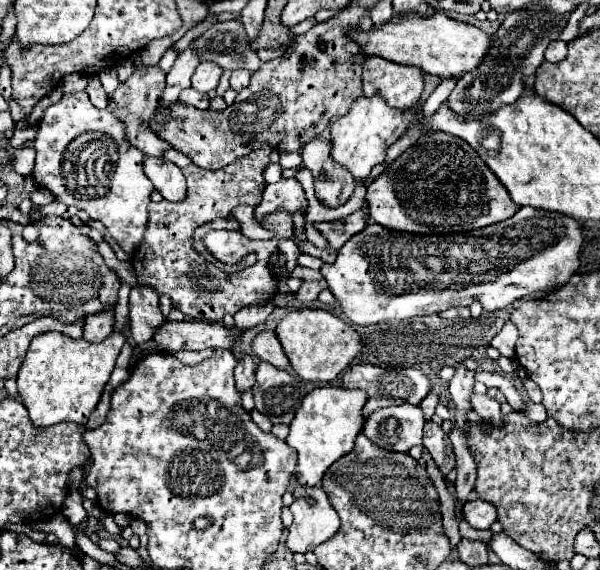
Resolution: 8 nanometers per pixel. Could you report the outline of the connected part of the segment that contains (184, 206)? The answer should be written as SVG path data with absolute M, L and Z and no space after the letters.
M262 147L218 171L206 171L194 165L184 153L176 149L164 151L164 159L176 163L182 169L188 181L188 197L182 203L170 201L150 203L148 207L150 219L146 235L142 245L138 247L138 253L132 257L132 265L140 285L152 285L158 293L168 295L172 299L172 305L180 309L186 317L208 323L220 323L226 313L234 315L242 307L270 301L278 293L278 279L270 269L270 259L274 251L278 251L278 239L294 237L292 217L290 213L286 213L286 209L278 209L278 215L270 213L270 217L266 217L262 227L272 233L272 239L252 240L258 241L258 251L250 251L256 254L257 261L244 271L232 275L224 273L214 263L208 263L192 245L196 227L214 221L218 217L232 217L232 211L240 205L248 207L260 205L266 187L262 173L270 163L268 159L270 151L272 151L270 147Z

